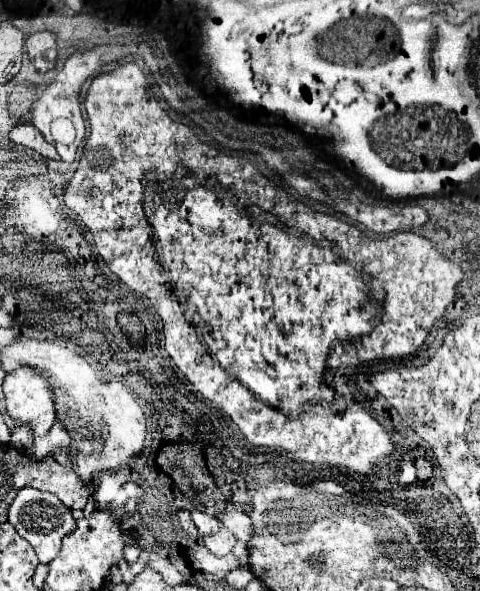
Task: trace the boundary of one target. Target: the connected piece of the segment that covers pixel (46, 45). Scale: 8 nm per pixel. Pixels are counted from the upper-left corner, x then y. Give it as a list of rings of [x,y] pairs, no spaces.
[[[50,31],[34,33],[26,39],[26,49],[38,73],[48,73],[56,67],[56,37]]]

